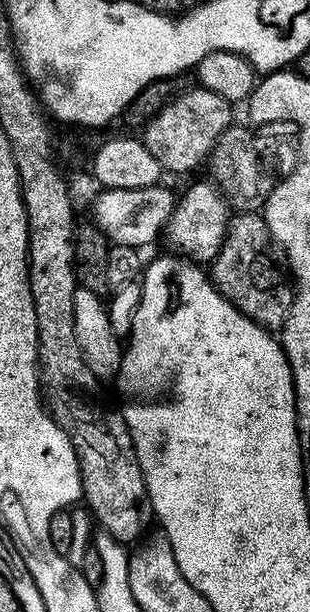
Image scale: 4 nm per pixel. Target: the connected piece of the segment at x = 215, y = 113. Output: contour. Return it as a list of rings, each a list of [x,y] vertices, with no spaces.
[[[203,88],[188,90],[177,98],[172,98],[156,114],[156,119],[145,128],[142,141],[148,151],[165,170],[180,174],[183,170],[196,170],[205,165],[208,155],[216,142],[233,125],[233,103],[228,102],[218,92]]]

